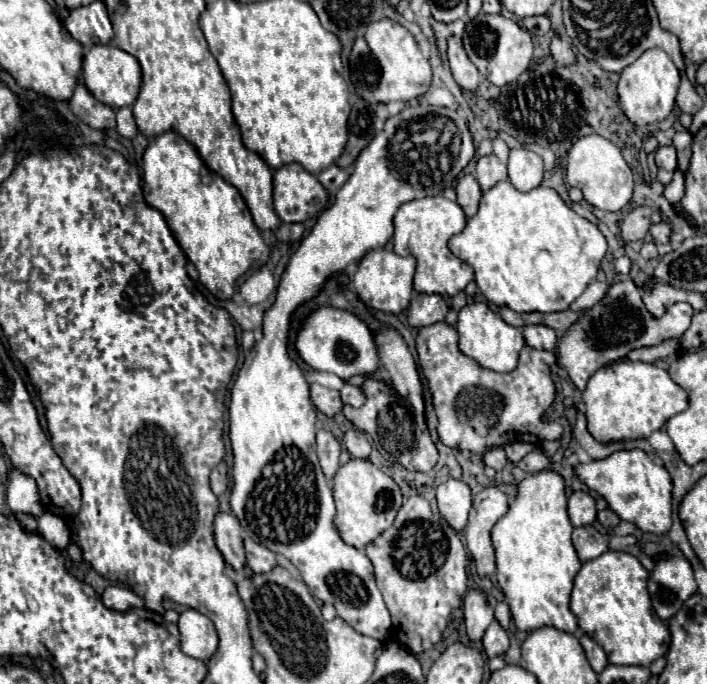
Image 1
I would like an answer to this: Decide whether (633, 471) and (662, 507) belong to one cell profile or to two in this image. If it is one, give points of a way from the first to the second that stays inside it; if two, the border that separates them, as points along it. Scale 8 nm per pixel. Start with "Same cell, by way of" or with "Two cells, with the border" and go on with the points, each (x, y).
Same cell, by way of (641, 474), (649, 501)

